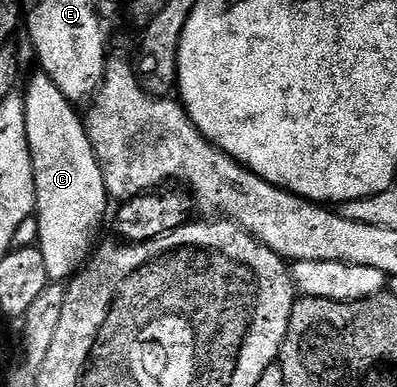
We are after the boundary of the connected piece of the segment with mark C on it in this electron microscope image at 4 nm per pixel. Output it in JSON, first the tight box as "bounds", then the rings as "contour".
{"bounds":[25,73,109,281],"contour":[[[37,73],[25,90],[26,129],[29,133],[29,149],[35,174],[35,210],[40,223],[38,249],[45,257],[47,278],[51,281],[67,281],[79,274],[91,258],[107,211],[109,196],[103,180],[103,170],[95,156],[93,145],[87,136],[87,128],[81,115],[74,111],[72,100],[67,99],[61,89],[47,74]]]}

